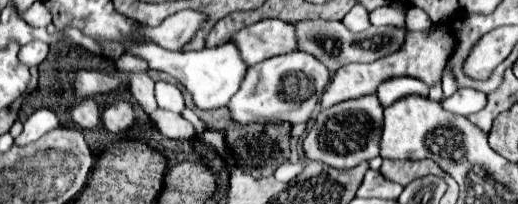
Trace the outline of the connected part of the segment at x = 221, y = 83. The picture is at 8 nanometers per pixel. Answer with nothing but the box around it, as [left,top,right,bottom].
[127,40,247,110]

